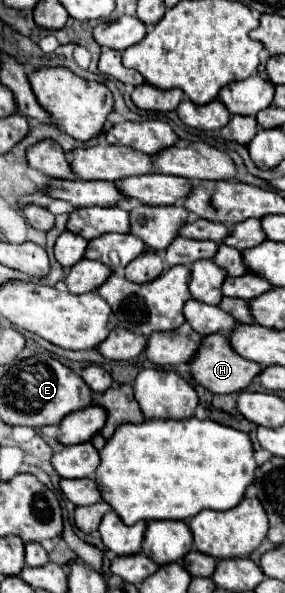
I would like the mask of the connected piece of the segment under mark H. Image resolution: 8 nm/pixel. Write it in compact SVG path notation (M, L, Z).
M210 334L202 340L202 346L196 354L196 358L190 362L192 376L198 384L202 384L212 394L228 394L228 392L240 392L244 390L264 368L252 360L242 358L232 346L228 336L224 334Z

